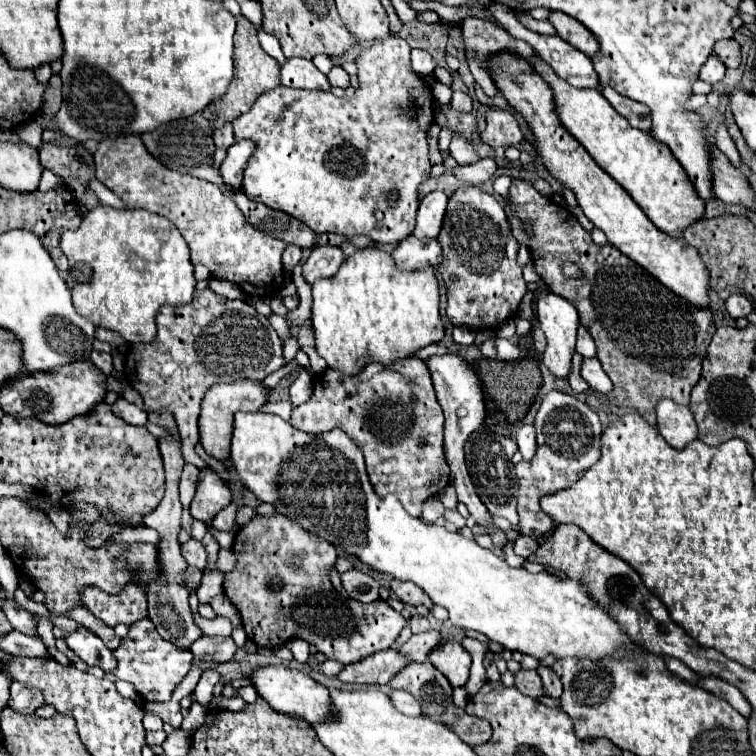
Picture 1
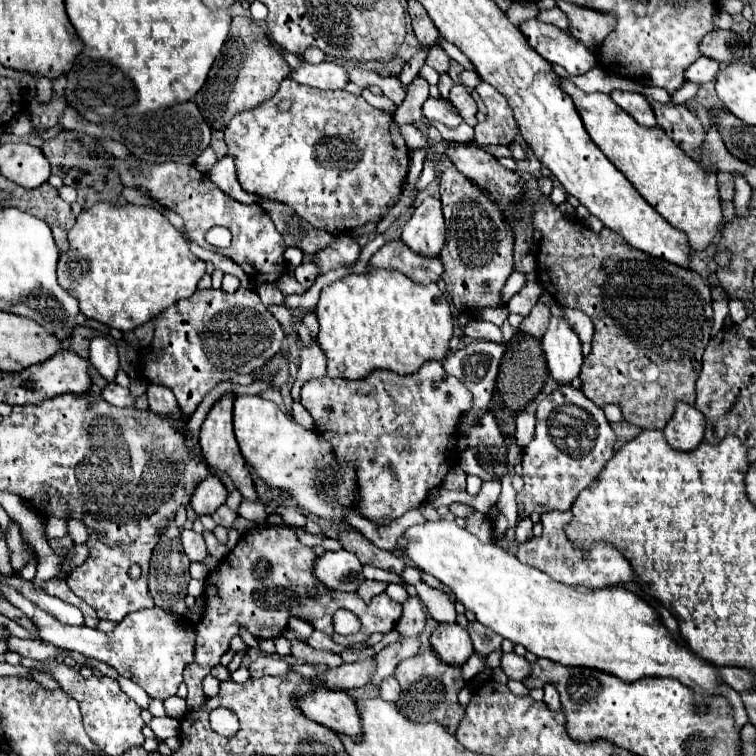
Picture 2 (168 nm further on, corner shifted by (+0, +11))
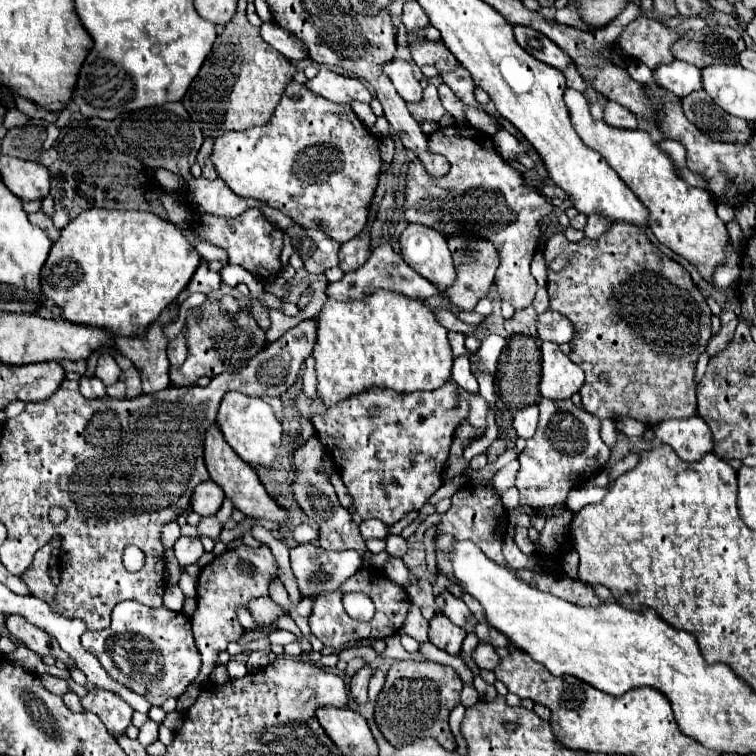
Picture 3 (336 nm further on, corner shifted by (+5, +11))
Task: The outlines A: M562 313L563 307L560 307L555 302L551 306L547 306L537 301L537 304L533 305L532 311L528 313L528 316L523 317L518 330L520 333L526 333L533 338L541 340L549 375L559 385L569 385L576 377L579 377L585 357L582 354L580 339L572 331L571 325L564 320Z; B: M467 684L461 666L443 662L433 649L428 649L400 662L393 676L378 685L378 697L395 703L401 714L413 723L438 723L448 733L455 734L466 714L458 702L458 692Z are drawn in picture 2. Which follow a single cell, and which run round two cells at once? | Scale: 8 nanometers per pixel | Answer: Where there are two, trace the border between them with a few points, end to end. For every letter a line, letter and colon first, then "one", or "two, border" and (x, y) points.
A: two, border (550, 306), (548, 324), (541, 339)
B: two, border (393, 674), (402, 692), (396, 703)

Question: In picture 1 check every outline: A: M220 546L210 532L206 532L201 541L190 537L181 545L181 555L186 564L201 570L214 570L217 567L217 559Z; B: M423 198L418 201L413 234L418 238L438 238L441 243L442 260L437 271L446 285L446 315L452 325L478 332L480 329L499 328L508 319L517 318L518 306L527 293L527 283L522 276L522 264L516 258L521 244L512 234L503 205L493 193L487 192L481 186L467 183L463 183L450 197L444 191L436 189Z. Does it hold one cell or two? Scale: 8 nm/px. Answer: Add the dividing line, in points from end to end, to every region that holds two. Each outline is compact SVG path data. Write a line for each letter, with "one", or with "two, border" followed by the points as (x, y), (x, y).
A: two, border (200, 541), (206, 554), (205, 569)
B: two, border (449, 197), (443, 217), (437, 237)

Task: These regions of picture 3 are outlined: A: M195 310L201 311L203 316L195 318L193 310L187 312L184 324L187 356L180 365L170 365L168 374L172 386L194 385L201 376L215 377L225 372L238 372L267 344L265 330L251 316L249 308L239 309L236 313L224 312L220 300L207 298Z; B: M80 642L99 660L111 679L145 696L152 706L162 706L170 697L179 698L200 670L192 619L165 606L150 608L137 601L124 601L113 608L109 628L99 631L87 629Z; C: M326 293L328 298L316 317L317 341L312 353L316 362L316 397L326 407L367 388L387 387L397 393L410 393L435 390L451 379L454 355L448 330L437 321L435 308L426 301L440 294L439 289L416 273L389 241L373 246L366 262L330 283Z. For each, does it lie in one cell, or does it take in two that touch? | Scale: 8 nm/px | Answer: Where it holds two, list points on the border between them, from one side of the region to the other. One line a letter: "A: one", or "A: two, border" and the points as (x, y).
A: one
B: one
C: two, border (328, 297), (340, 300), (360, 298), (375, 289), (386, 288), (425, 299)

